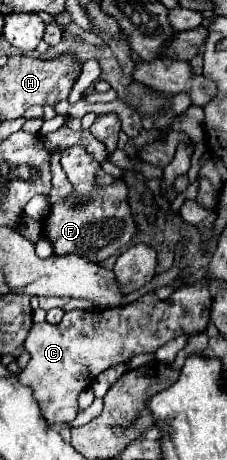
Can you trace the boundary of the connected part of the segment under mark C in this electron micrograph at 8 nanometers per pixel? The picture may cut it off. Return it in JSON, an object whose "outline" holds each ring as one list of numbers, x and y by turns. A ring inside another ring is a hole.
{"outline":[[200,281,180,287,164,301,146,293,138,301,118,309,72,309,66,311,64,319,56,325,48,321,34,323,24,343,30,361,18,379,34,391,34,399,48,425,70,423,78,413,76,397,82,389,92,385,90,381,112,365,126,363,134,355,156,353,158,347,184,333,202,331,210,321,211,304,206,283]]}

